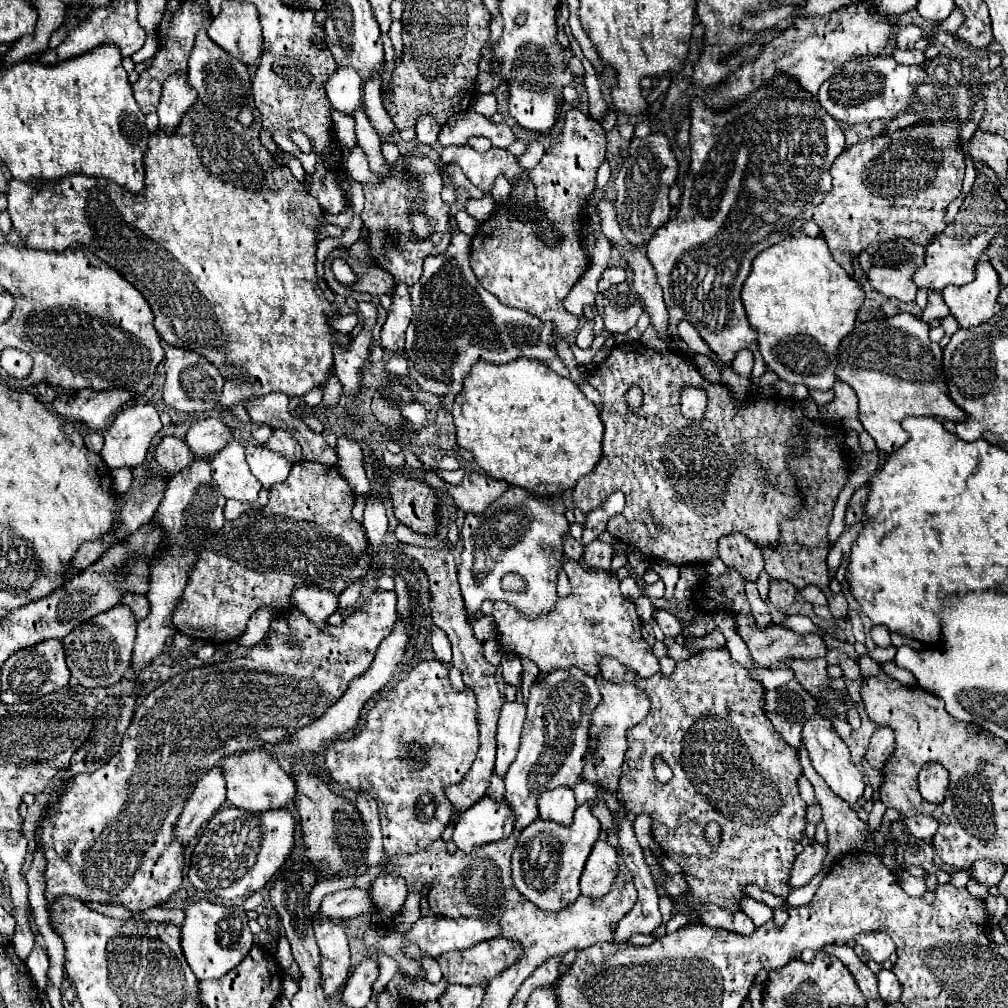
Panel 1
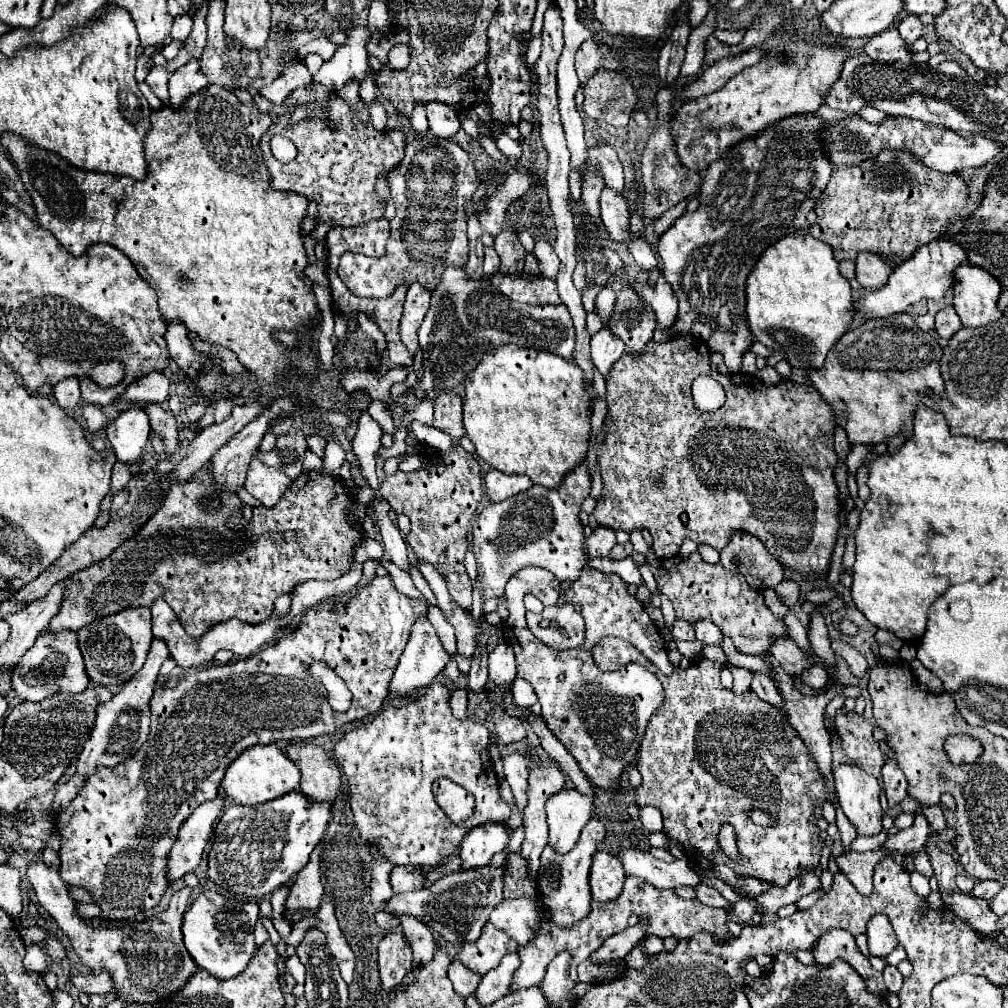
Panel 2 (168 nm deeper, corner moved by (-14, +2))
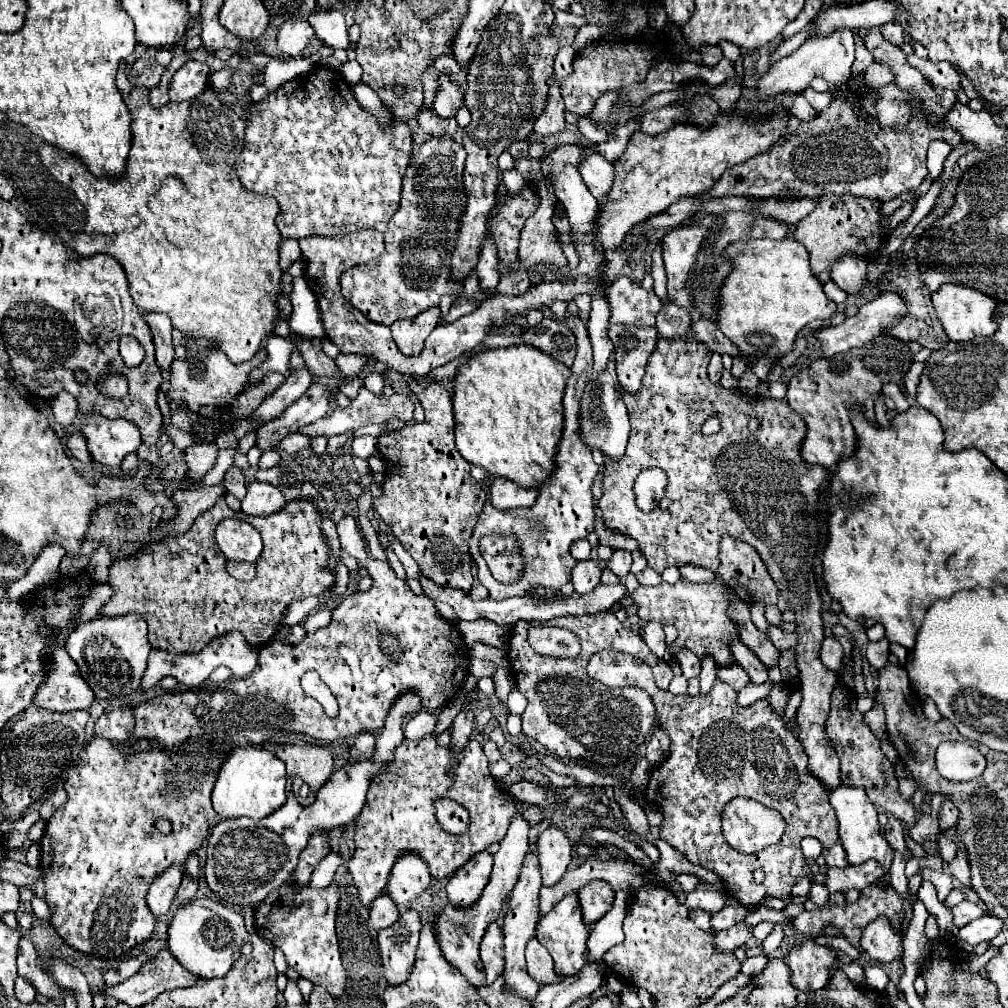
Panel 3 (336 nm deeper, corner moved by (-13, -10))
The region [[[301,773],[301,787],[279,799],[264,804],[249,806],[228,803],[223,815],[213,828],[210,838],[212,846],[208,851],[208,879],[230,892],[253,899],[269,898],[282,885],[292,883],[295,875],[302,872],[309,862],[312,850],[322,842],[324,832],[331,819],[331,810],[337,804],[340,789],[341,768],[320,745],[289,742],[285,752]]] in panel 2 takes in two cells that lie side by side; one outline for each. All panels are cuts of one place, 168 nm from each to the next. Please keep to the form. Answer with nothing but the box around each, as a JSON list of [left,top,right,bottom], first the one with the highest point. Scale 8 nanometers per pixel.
[[285,741,341,807],[207,790,331,900]]

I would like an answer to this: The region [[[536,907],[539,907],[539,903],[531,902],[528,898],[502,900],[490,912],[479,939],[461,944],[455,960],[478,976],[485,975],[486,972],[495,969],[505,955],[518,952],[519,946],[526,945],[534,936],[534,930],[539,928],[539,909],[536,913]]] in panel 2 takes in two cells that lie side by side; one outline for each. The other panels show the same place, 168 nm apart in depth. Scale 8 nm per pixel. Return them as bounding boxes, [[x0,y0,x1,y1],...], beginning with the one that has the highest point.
[[487,898,539,946],[455,922,518,976]]

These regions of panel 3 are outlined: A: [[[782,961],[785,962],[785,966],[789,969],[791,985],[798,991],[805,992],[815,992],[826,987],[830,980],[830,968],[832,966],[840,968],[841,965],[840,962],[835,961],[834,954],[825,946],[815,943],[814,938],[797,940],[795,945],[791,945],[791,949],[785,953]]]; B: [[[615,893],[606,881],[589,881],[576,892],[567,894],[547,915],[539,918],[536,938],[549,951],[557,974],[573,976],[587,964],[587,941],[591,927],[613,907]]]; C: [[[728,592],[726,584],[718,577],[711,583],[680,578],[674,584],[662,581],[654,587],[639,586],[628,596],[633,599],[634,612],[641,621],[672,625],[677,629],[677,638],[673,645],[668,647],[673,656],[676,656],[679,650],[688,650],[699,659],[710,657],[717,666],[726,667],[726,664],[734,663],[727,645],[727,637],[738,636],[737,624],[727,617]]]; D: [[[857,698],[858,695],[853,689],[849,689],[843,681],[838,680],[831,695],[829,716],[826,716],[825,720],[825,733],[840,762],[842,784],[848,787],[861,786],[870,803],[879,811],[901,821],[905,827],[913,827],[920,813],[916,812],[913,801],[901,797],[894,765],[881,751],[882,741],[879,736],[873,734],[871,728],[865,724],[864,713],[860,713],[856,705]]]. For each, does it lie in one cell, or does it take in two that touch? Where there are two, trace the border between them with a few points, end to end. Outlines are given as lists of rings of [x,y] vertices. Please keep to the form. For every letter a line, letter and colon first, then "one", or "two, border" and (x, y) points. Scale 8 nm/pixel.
A: one
B: two, border (576, 892), (581, 918), (590, 927)
C: one
D: one

